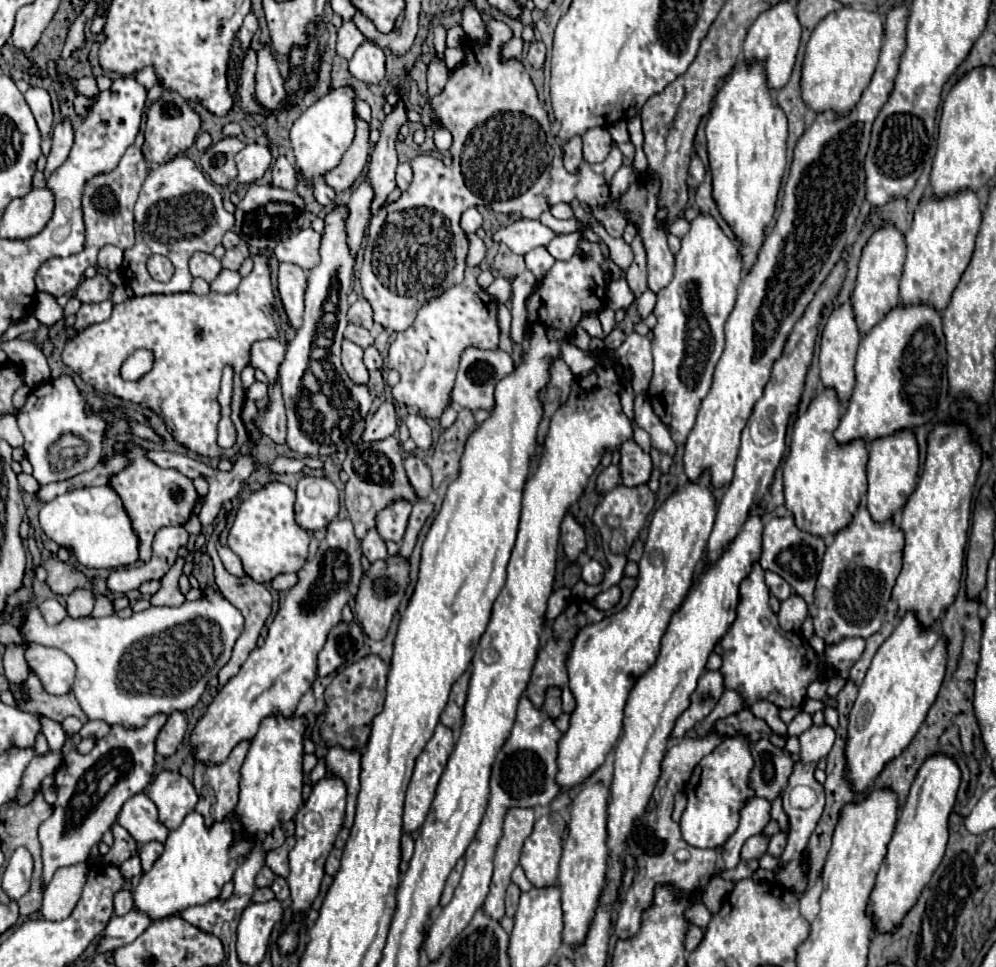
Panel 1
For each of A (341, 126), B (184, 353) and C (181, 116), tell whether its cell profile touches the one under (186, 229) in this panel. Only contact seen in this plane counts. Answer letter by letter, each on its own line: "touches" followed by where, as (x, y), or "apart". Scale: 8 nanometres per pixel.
A: apart
B: touches (160, 293)
C: touches (170, 160)

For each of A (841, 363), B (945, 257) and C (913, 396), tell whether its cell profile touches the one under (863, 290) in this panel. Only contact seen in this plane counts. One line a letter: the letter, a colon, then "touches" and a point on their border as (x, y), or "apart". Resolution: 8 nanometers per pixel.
A: touches (854, 318)
B: touches (903, 267)
C: touches (881, 319)

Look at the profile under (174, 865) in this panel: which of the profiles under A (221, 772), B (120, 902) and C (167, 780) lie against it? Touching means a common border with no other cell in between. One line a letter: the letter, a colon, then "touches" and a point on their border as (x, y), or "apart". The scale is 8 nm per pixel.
A: touches (225, 819)
B: touches (132, 898)
C: touches (182, 821)

